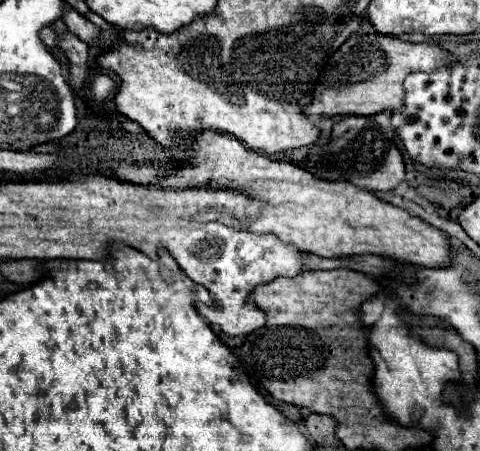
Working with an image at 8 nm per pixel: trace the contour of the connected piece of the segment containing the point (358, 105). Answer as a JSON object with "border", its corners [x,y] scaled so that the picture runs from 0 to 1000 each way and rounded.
{"border":[[[754,73],[754,78],[733,78],[683,135],[675,149],[675,162],[654,197],[654,224],[646,237],[633,242],[642,255],[783,255],[792,246],[825,246],[842,237],[842,175],[858,157],[904,157],[908,149],[938,144],[946,140],[950,126],[925,113],[921,104],[892,100],[892,95],[854,95],[838,91],[817,78],[796,78],[796,73]]]}

